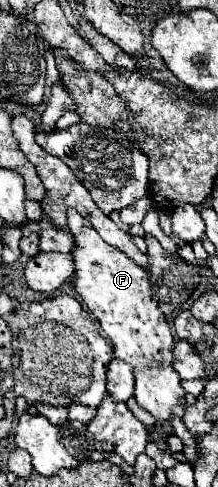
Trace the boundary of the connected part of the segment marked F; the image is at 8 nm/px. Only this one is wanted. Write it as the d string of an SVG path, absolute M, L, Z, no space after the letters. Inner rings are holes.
M75 209L67 211L67 225L75 239L75 249L71 251L75 259L73 285L87 311L99 321L103 335L113 345L115 357L127 361L135 375L137 403L147 409L159 423L171 421L173 415L183 417L185 411L185 391L181 379L173 369L173 343L175 337L167 325L165 315L159 311L157 301L151 297L149 273L129 259L117 247L105 243L91 223L77 215Z

